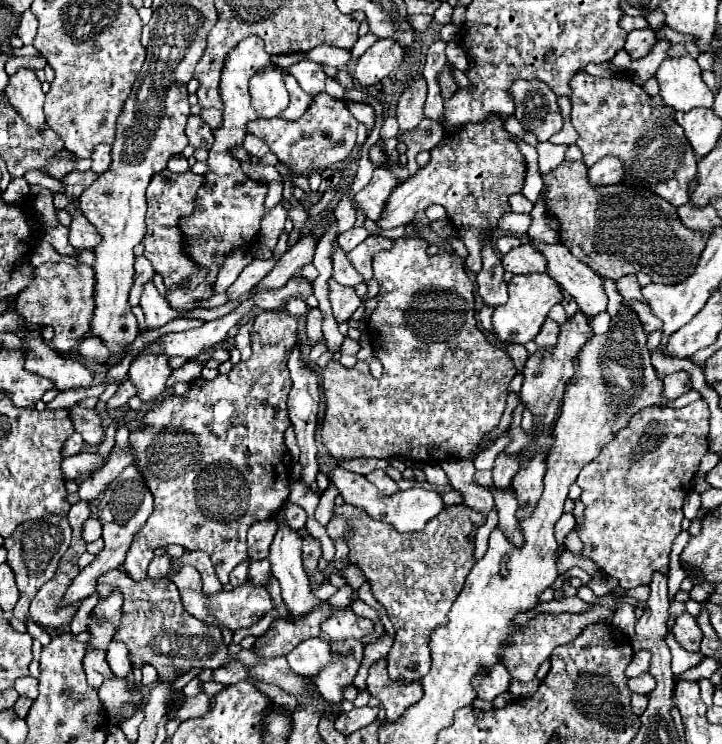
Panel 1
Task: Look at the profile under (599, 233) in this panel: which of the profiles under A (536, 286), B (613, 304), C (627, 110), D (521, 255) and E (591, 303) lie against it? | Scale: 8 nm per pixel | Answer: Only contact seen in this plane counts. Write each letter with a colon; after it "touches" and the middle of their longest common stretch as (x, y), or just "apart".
A: apart
B: touches (608, 277)
C: touches (652, 191)
D: apart
E: touches (579, 259)

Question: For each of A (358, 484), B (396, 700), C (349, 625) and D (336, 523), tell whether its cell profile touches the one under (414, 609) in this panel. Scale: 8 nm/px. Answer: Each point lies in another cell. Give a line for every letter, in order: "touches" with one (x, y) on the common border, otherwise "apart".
A: touches (389, 523)
B: touches (392, 679)
C: apart
D: touches (346, 523)

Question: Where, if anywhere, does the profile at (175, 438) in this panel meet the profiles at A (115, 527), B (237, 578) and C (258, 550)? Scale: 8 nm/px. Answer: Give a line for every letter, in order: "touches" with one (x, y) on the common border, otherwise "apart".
A: touches (148, 516)
B: touches (235, 567)
C: touches (248, 530)

